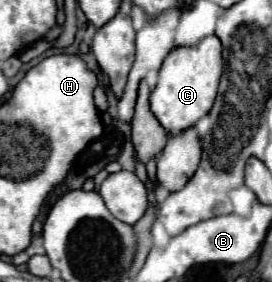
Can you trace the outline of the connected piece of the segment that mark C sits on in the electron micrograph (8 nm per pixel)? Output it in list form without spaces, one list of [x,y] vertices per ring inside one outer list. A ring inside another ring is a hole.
[[[206,36],[196,46],[178,46],[168,52],[162,62],[156,90],[150,96],[150,106],[160,124],[178,134],[206,116],[216,98],[218,82],[222,76],[222,44],[218,36]]]

